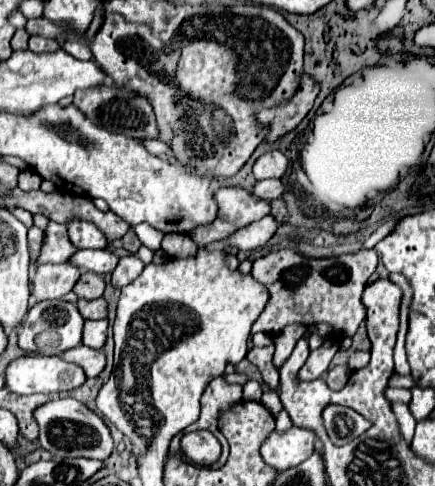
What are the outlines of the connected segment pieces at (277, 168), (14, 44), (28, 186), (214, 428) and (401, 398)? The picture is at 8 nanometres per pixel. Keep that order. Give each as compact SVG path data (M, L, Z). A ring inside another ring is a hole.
M274 150L264 156L260 156L254 164L254 176L256 180L266 180L266 178L282 178L286 174L288 160L282 152Z
M17 29L11 39L11 47L13 50L25 50L28 48L29 35L25 29Z
M34 170L20 172L20 176L18 176L18 188L22 188L22 190L38 190L40 184L42 184L42 178Z
M218 376L214 378L206 392L202 394L202 414L198 418L198 422L194 422L192 426L188 426L186 430L178 433L172 438L169 446L169 453L185 457L180 453L180 439L186 432L192 432L195 430L210 430L214 436L219 440L222 445L222 452L217 463L214 463L211 467L218 469L222 467L229 456L229 444L220 430L218 430L218 414L228 410L232 404L240 402L242 400L242 386L240 384L228 384L224 376Z
M388 388L386 392L388 392L390 402L406 402L408 404L410 398L412 398L410 390L404 390L404 388Z

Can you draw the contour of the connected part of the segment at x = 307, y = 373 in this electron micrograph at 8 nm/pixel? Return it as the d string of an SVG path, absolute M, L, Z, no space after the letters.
M332 338L324 340L324 344L318 348L318 350L312 350L306 364L302 366L300 370L300 378L302 380L316 380L316 378L322 378L328 370L328 364L332 360L332 356L336 354L338 350L338 342L332 342Z

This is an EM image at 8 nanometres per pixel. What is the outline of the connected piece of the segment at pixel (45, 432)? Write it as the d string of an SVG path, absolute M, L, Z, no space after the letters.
M58 398L44 404L34 412L34 418L40 424L40 438L38 438L40 446L48 450L52 456L58 458L84 456L84 458L106 460L114 450L114 440L102 418L74 398Z

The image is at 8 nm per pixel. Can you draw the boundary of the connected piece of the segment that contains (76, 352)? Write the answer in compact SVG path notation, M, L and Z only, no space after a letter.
M76 346L76 348L68 350L68 352L64 352L64 360L82 366L88 378L98 376L104 370L104 366L106 366L104 352L88 348L88 346Z

